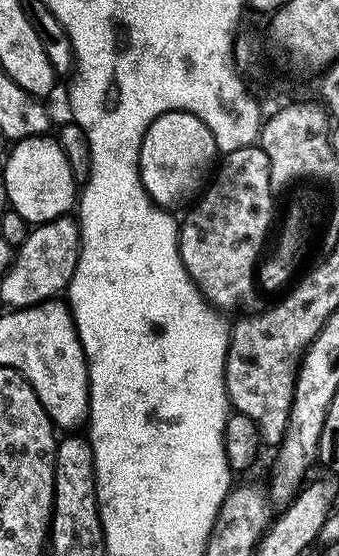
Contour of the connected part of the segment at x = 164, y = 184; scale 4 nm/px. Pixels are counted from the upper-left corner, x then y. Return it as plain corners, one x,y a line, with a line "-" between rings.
176,108
163,114
161,118
154,119
150,128
144,132
144,139
140,145
140,179
144,190
157,206
173,208
172,206
180,206
183,202
191,203
201,193
206,179
213,173
217,158
218,151
214,144
214,136
210,136
210,128
206,128
206,124
198,120
198,116
183,114

